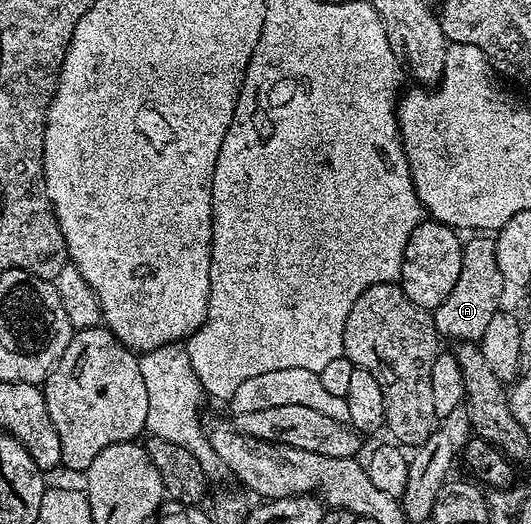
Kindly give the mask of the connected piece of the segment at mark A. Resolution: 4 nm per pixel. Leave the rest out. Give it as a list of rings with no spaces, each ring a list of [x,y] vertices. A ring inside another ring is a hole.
[[[472,235],[463,242],[462,272],[458,274],[458,283],[454,283],[454,291],[442,299],[442,303],[434,311],[436,332],[441,338],[452,337],[453,342],[474,341],[479,343],[482,335],[486,335],[486,327],[496,313],[501,312],[500,300],[504,297],[506,282],[502,271],[498,271],[498,255],[496,242],[488,235]]]

